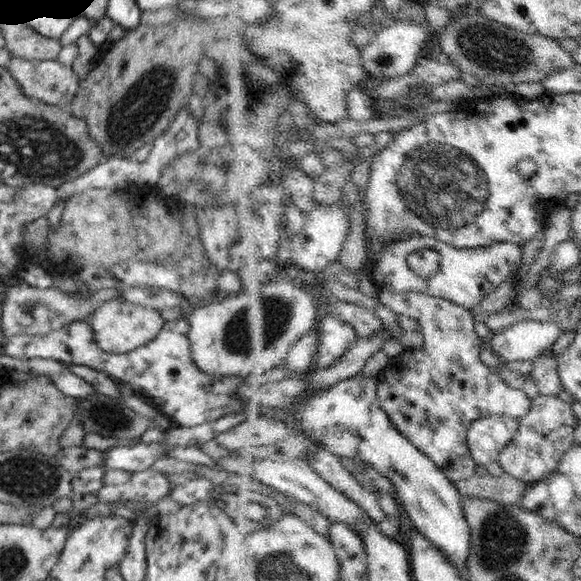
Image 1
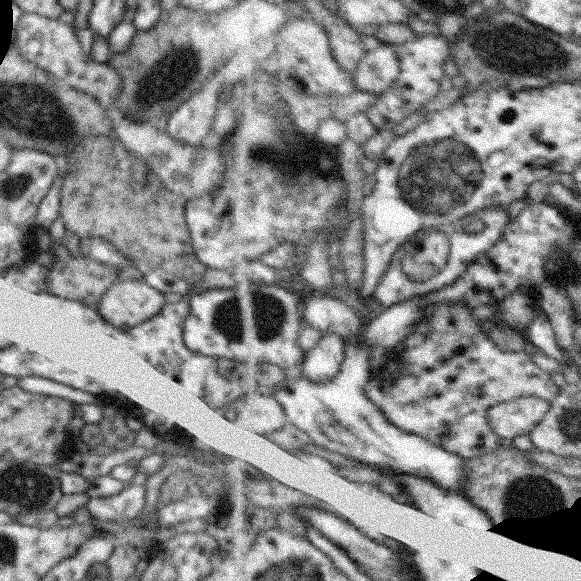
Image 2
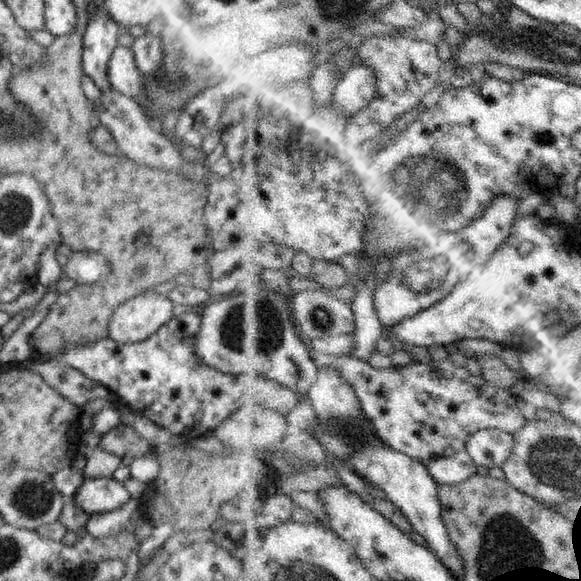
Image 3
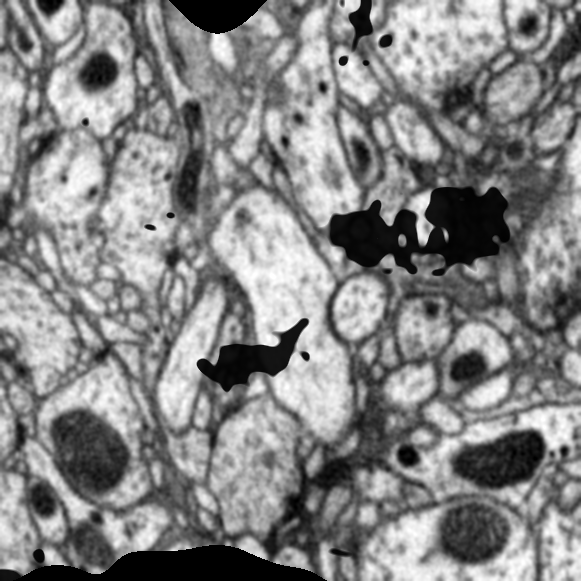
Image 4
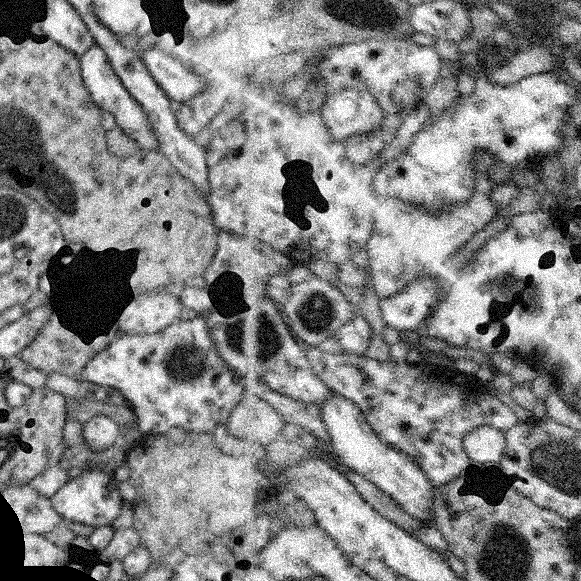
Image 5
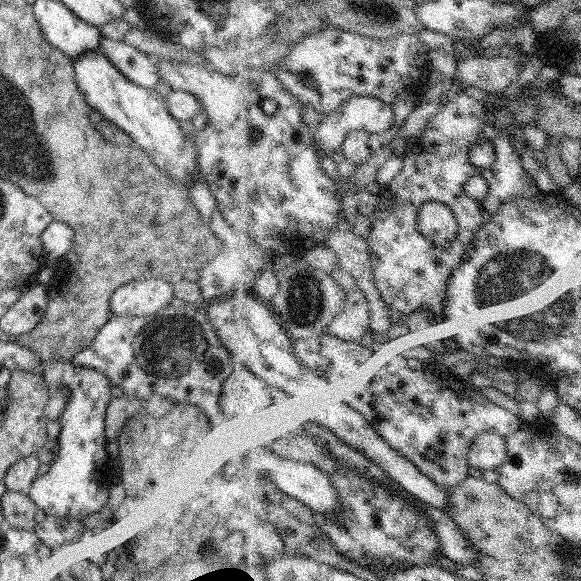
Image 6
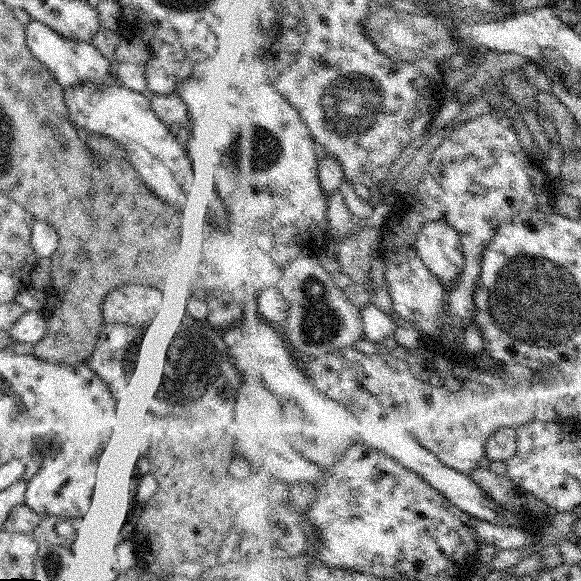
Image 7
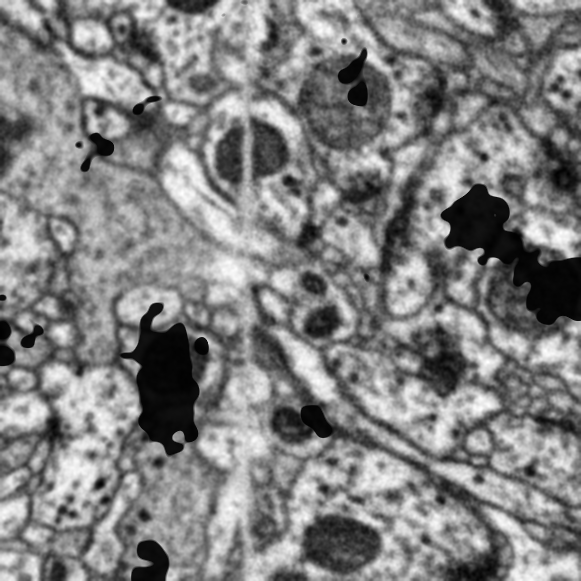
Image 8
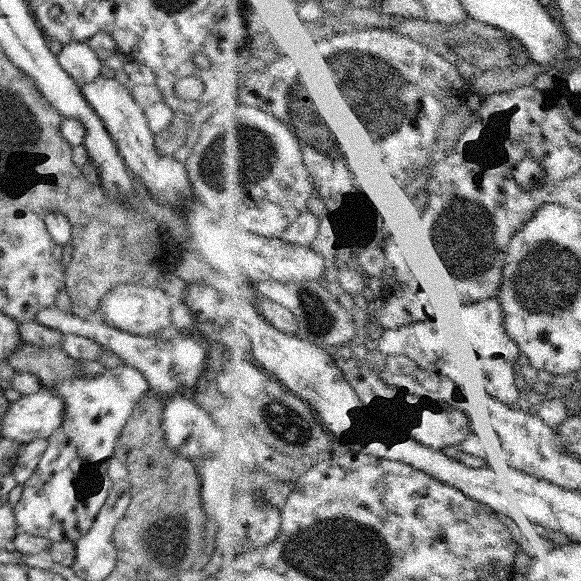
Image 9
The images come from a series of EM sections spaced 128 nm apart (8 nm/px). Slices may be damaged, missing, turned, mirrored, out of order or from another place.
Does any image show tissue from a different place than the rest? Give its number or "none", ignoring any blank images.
4

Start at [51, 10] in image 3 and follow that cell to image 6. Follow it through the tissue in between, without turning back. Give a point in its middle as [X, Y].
[61, 28]

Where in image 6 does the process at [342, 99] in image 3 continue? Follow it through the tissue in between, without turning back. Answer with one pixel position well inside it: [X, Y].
[367, 114]

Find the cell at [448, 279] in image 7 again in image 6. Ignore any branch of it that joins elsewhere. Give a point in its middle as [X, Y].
[438, 222]

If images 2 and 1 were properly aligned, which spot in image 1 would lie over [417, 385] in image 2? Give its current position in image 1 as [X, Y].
[415, 389]

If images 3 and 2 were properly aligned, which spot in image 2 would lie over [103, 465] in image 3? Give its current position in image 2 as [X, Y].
[95, 464]

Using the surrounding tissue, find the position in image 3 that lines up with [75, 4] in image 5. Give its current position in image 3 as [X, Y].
[75, 5]

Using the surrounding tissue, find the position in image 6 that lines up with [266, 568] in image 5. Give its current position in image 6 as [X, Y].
[267, 574]

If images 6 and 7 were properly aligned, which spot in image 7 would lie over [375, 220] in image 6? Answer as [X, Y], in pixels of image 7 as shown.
[380, 234]

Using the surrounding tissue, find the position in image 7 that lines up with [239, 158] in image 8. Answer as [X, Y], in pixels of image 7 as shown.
[239, 161]

